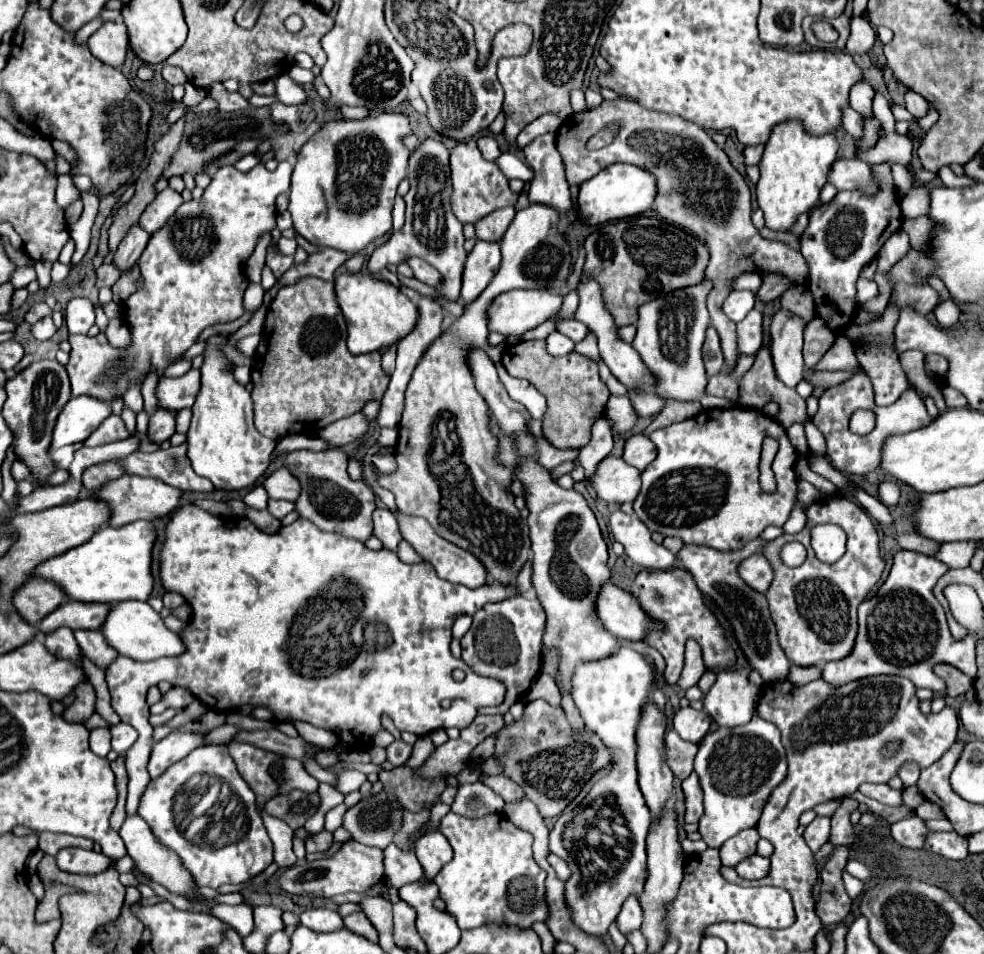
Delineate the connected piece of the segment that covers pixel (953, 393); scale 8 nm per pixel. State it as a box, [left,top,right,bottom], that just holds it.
[942,385,967,408]

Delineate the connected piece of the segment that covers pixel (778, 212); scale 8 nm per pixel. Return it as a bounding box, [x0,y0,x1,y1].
[756,120,838,232]

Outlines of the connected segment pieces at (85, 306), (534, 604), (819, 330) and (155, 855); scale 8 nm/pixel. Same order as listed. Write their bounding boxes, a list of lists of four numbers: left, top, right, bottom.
[[66,298,94,334],[462,596,546,714],[804,318,836,368],[120,814,198,900]]

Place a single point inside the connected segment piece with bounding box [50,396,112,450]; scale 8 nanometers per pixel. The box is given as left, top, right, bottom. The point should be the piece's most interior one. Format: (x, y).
(82, 415)

